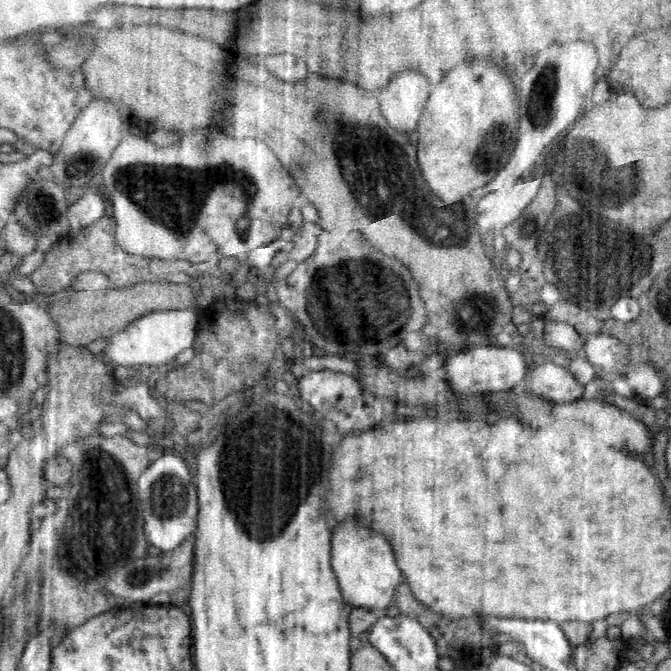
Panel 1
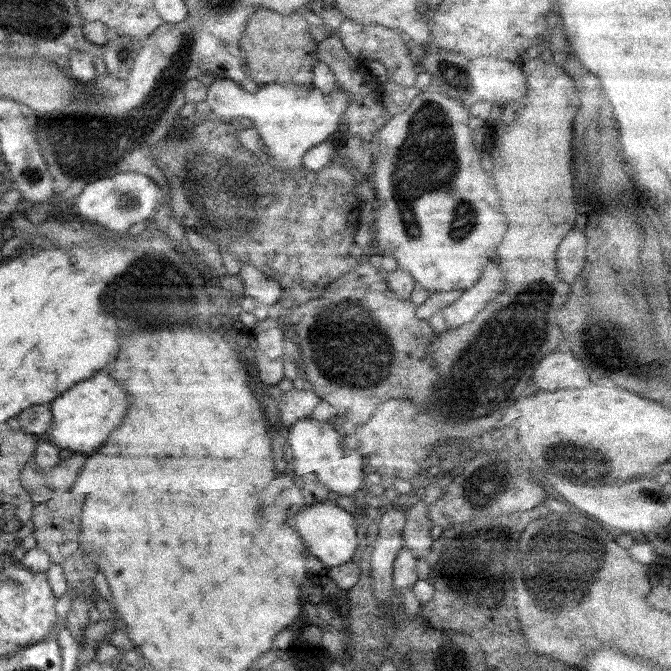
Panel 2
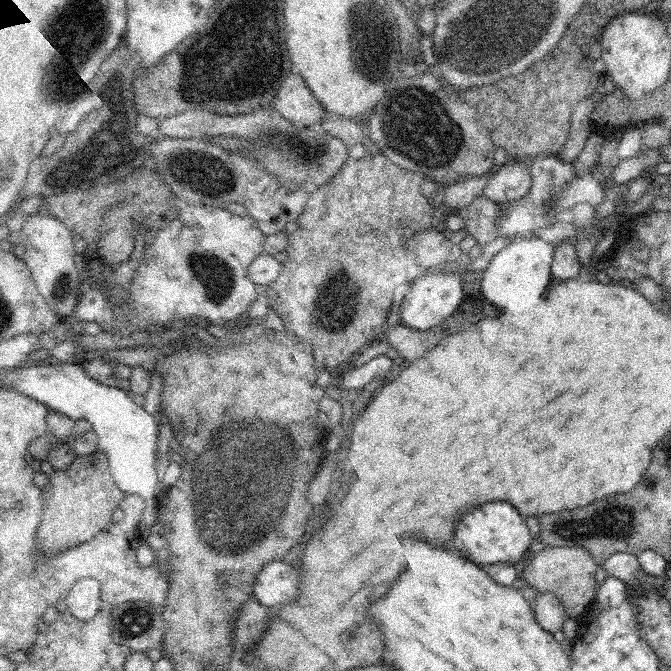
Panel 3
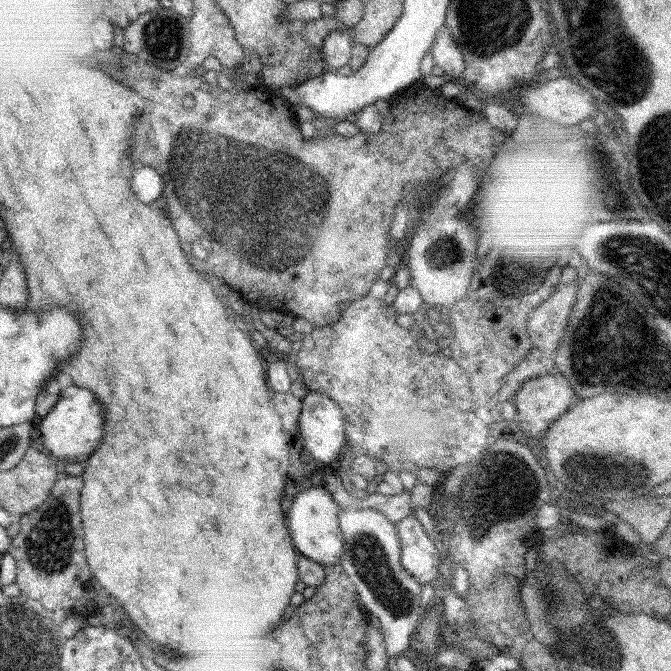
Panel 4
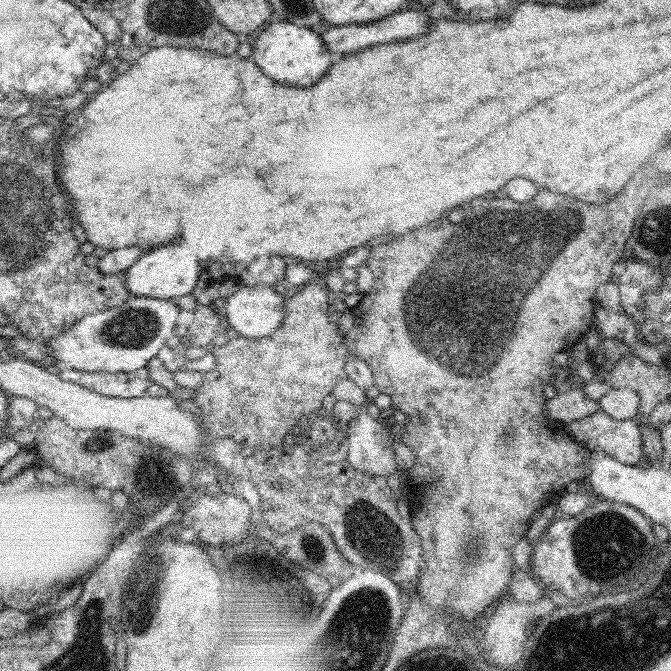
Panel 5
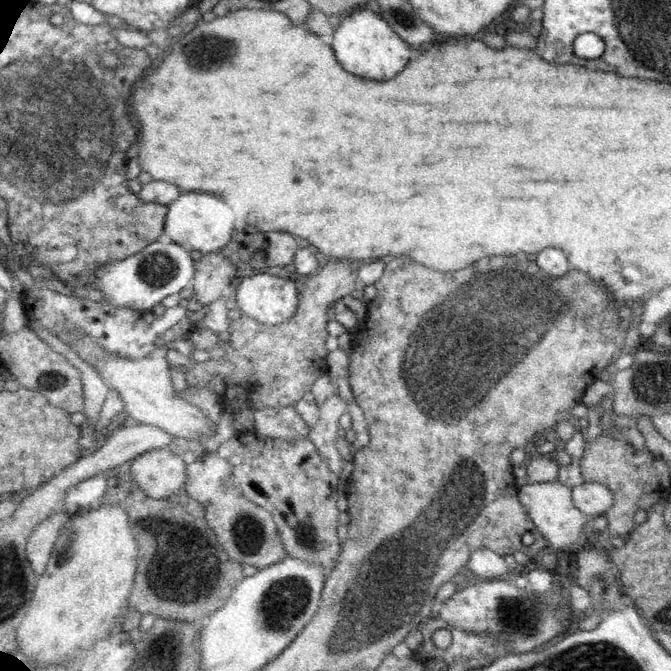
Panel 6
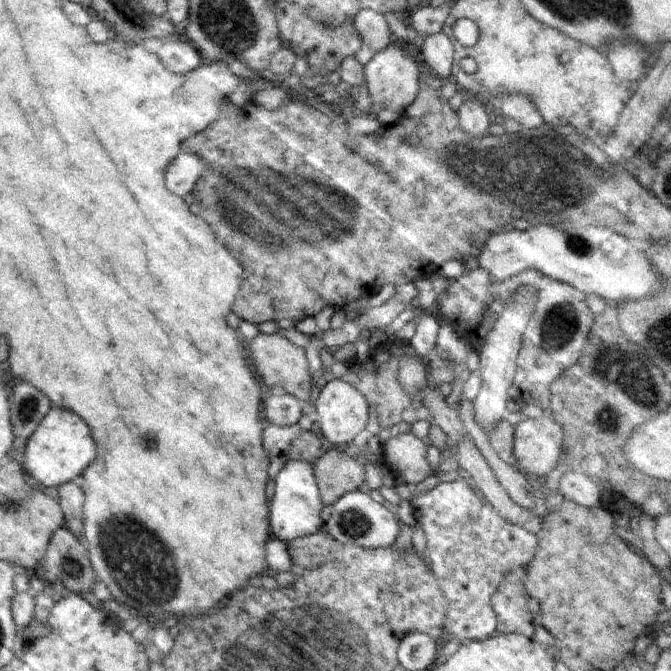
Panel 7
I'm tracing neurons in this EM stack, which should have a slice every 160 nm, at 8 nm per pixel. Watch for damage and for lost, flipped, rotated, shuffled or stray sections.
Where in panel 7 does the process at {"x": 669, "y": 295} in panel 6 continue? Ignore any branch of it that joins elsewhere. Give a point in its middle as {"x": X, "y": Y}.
{"x": 178, "y": 55}

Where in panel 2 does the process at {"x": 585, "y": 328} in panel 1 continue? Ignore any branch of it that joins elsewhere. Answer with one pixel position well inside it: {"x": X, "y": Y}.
{"x": 416, "y": 537}

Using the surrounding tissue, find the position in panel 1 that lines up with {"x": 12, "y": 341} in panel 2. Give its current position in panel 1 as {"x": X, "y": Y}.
{"x": 279, "y": 639}

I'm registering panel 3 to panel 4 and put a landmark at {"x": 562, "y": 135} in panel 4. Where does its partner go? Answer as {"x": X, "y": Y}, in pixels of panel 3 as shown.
{"x": 77, "y": 201}

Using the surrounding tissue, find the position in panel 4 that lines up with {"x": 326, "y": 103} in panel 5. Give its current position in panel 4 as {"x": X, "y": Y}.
{"x": 109, "y": 389}

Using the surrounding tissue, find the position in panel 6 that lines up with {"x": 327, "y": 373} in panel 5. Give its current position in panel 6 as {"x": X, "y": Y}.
{"x": 316, "y": 369}

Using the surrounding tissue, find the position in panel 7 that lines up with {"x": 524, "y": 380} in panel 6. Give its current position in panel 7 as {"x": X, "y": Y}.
{"x": 287, "y": 148}

